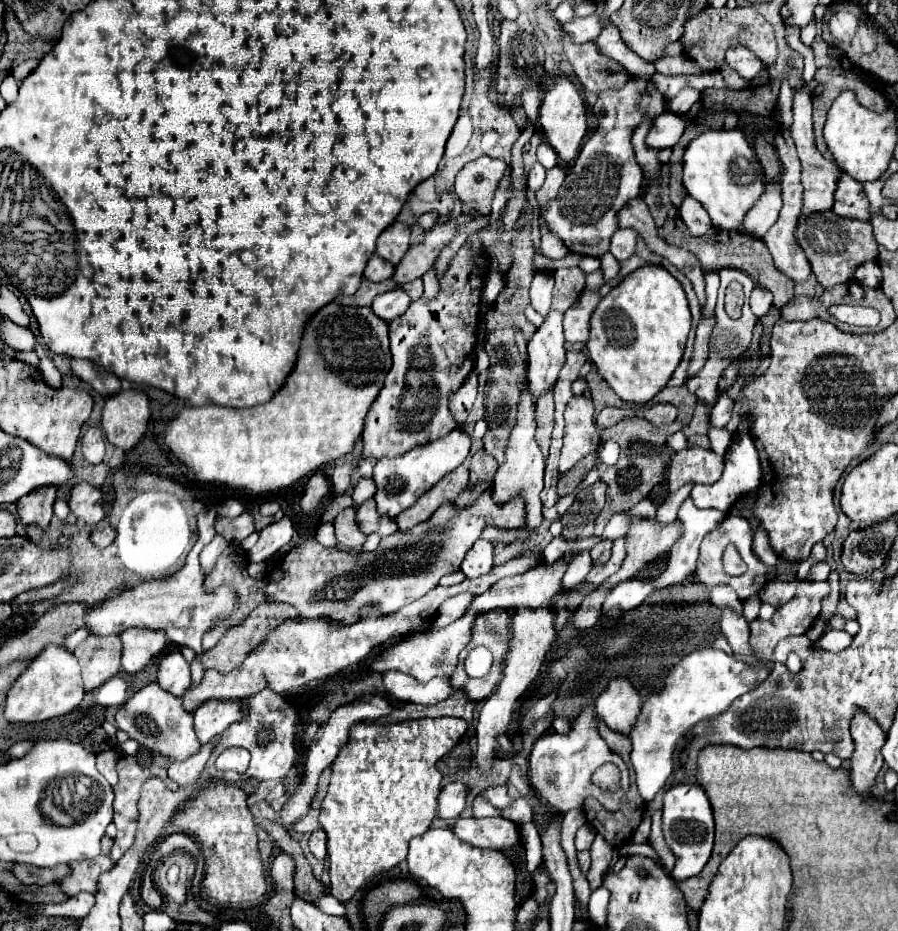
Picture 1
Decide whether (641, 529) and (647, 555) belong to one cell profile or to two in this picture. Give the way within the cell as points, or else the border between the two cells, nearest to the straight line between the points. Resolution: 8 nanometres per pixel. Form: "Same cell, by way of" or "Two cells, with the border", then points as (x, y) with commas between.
Same cell, by way of (650, 545)

